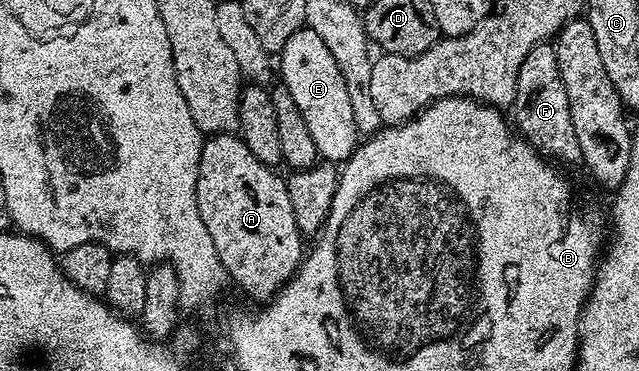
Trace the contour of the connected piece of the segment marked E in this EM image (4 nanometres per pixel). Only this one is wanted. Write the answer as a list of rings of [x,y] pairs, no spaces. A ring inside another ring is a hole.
[[[304,27],[289,35],[289,43],[277,55],[277,73],[283,76],[281,84],[289,87],[293,103],[301,110],[320,158],[327,163],[347,162],[361,143],[361,135],[357,123],[353,123],[353,107],[349,104],[349,91],[345,91],[345,79],[337,71],[337,59],[329,55],[329,47],[325,47],[317,31]]]

